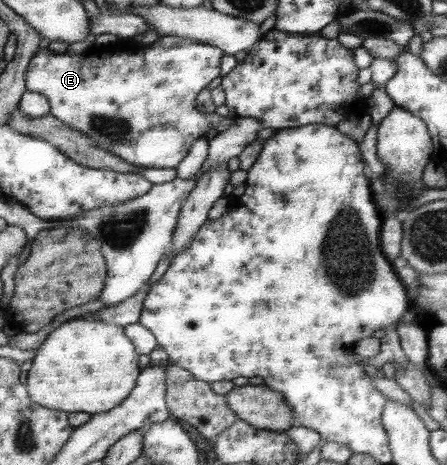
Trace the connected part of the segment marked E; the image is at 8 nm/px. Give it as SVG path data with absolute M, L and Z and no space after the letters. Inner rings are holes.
M158 36L151 44L143 46L143 52L137 52L137 54L99 54L99 56L87 56L87 54L82 53L77 56L69 56L67 53L53 54L53 52L49 51L50 50L47 48L37 49L31 60L29 60L24 74L26 90L47 97L51 108L49 112L51 116L56 117L57 120L63 121L67 126L81 131L102 149L115 153L120 159L138 168L175 168L181 162L181 159L184 158L185 154L188 154L192 143L198 138L204 138L209 128L213 128L216 132L223 132L232 125L232 116L223 117L214 112L199 112L199 110L195 108L194 100L199 90L205 88L215 76L219 76L219 60L221 60L223 53L220 48L214 45L201 44L199 41L191 40L190 38Z

